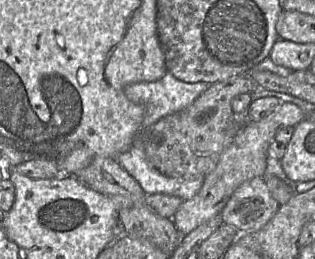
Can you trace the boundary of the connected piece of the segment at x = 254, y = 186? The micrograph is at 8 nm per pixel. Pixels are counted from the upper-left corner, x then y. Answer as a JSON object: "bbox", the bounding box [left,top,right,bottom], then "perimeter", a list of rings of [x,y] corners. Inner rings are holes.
{"bbox":[219,177,279,234],"perimeter":[[[255,177],[242,183],[233,192],[219,216],[223,224],[243,234],[262,229],[279,207],[264,178]]]}

